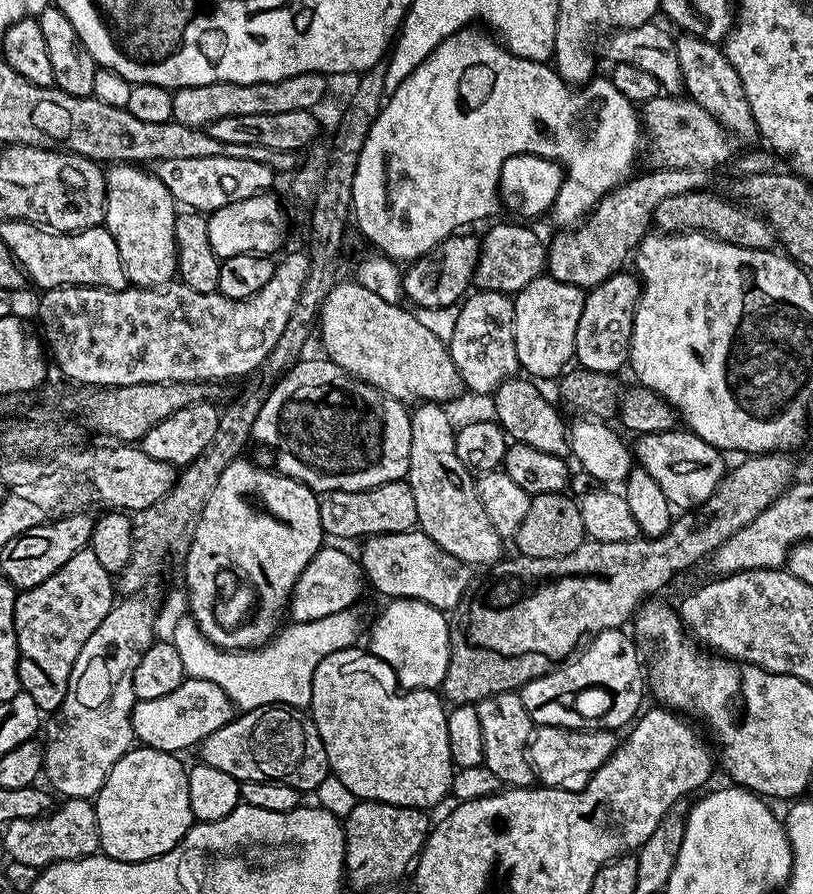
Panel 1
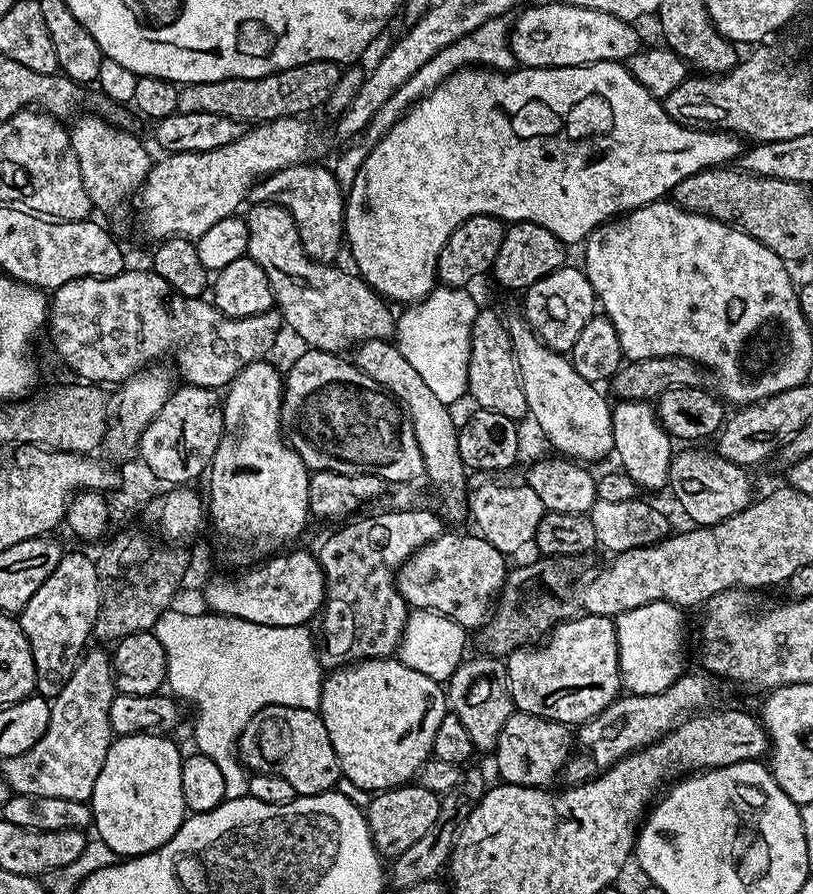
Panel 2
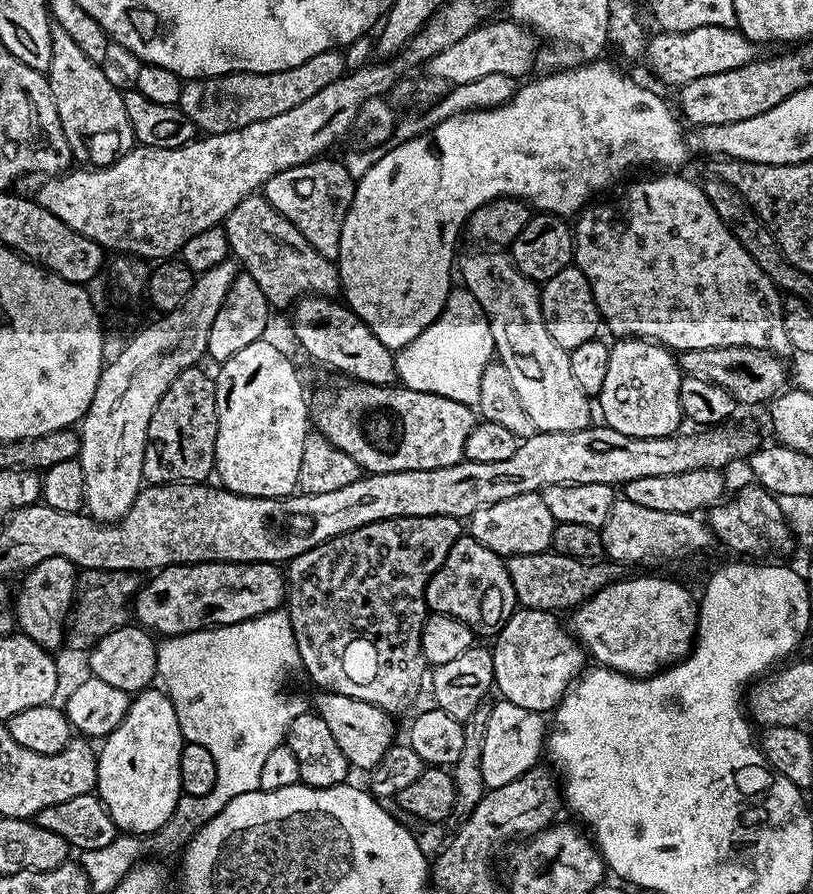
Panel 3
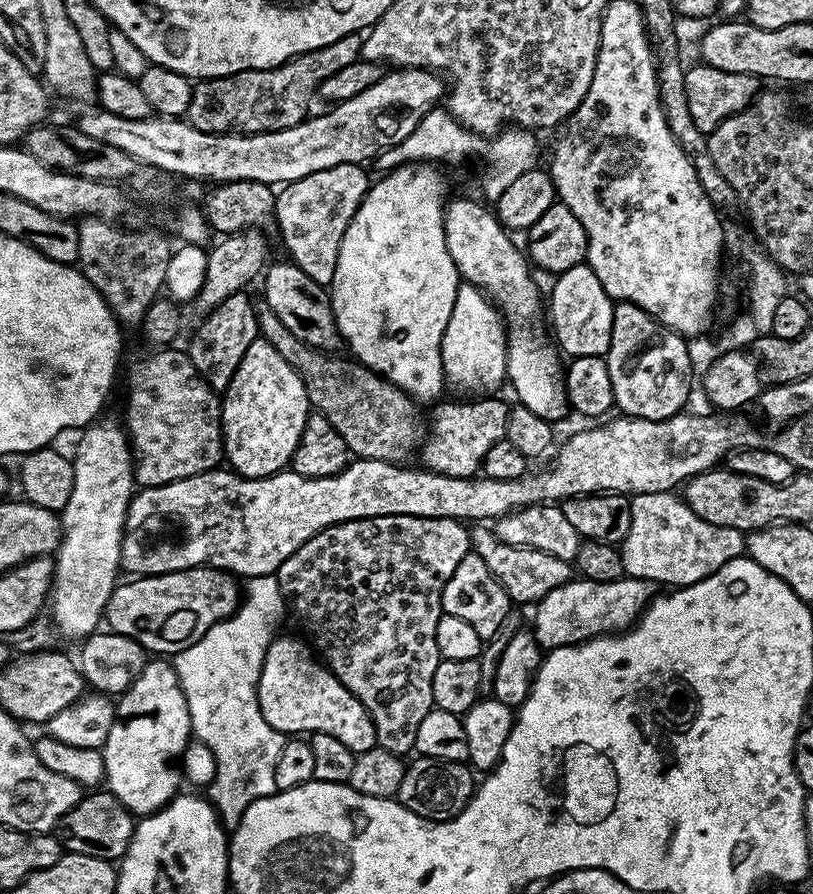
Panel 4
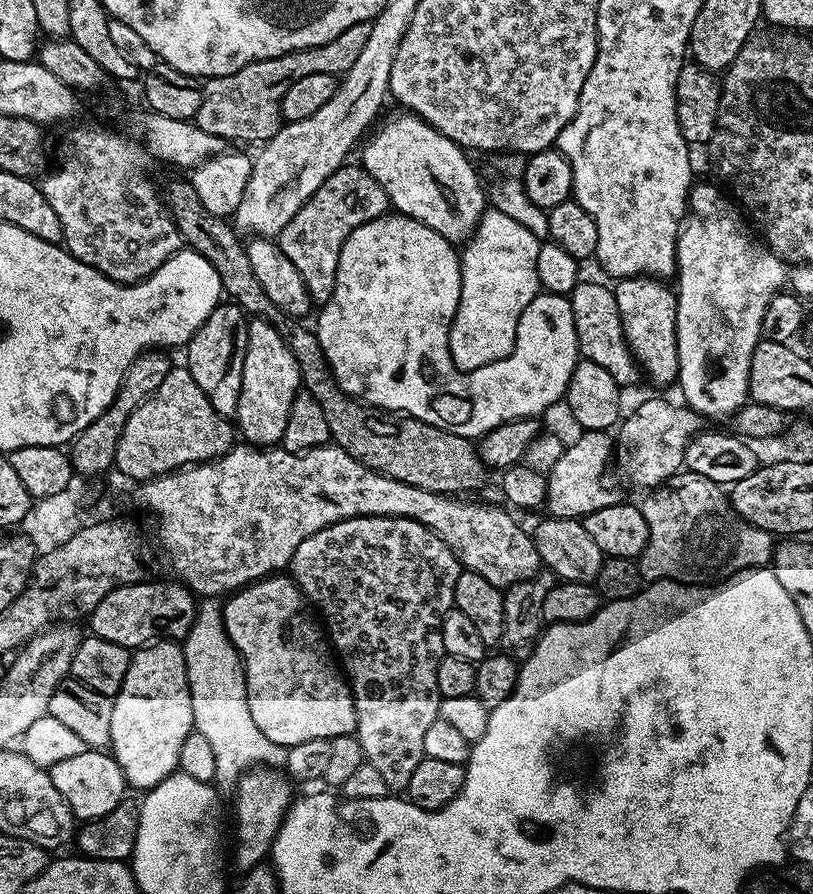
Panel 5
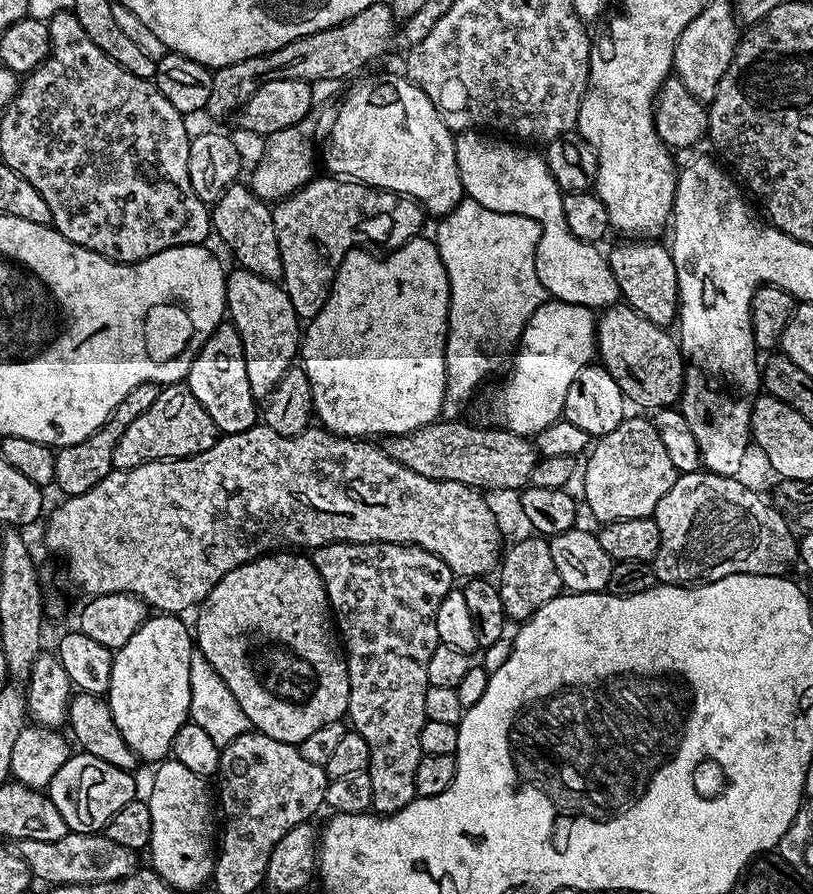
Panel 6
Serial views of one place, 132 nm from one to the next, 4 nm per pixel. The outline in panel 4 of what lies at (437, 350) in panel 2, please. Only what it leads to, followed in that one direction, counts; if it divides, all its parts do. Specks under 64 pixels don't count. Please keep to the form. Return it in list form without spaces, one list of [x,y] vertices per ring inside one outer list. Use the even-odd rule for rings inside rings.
[[[461,283],[458,294],[454,298],[454,310],[450,310],[450,322],[446,322],[446,330],[442,334],[442,366],[444,379],[456,388],[469,388],[476,392],[479,388],[496,388],[505,383],[508,375],[508,329],[504,317],[496,309],[496,305],[472,284]]]

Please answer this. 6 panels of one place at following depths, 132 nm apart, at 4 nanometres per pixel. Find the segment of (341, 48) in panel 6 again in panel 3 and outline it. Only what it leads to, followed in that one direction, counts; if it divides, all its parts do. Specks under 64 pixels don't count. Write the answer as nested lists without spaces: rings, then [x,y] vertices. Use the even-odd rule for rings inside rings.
[[[333,50],[314,54],[314,58],[306,58],[306,62],[302,62],[302,66],[281,72],[267,74],[262,72],[227,72],[225,76],[192,78],[185,83],[178,107],[186,114],[186,118],[190,118],[190,122],[196,124],[201,133],[229,132],[230,130],[238,130],[242,126],[250,126],[250,122],[266,122],[266,118],[274,118],[277,114],[286,114],[286,110],[291,110],[293,106],[306,102],[306,98],[318,94],[318,90],[330,86],[330,82],[343,76],[345,71],[343,51]]]

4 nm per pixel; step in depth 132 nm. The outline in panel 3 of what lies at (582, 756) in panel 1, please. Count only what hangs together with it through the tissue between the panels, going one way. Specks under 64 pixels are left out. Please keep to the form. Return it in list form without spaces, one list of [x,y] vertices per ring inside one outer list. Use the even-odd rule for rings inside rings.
[[[503,698],[497,699],[490,722],[487,723],[486,738],[482,747],[482,778],[485,789],[506,786],[506,782],[514,782],[531,768],[537,767],[536,760],[546,748],[545,717],[534,710],[522,710],[522,706],[514,706],[514,702]]]

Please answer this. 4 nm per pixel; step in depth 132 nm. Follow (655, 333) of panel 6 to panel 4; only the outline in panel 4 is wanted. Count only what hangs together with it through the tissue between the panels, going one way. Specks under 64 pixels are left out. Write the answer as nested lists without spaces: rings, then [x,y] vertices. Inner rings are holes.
[[[587,263],[559,273],[552,284],[552,302],[548,310],[552,314],[552,332],[559,351],[565,357],[603,356],[610,350],[610,338],[614,330],[614,301],[602,290],[598,274]]]

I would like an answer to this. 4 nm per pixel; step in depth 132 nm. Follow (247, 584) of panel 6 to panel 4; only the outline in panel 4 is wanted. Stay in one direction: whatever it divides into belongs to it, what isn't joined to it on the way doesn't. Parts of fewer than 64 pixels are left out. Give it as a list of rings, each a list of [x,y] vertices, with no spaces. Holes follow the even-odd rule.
[[[273,639],[266,650],[256,687],[260,713],[269,726],[285,734],[330,734],[330,738],[338,738],[342,746],[357,754],[377,747],[376,722],[360,699],[328,669],[327,664],[317,659],[309,645],[308,649],[300,640],[280,639]]]

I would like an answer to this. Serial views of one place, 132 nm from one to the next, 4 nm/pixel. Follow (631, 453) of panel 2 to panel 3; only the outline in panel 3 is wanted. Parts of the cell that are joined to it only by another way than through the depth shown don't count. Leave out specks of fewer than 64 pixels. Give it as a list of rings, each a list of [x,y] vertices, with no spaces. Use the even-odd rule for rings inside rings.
[[[639,336],[620,338],[615,343],[610,347],[610,366],[598,397],[598,412],[604,415],[603,423],[630,438],[662,439],[679,433],[680,420],[683,421],[685,415],[680,405],[682,373],[677,353]]]

